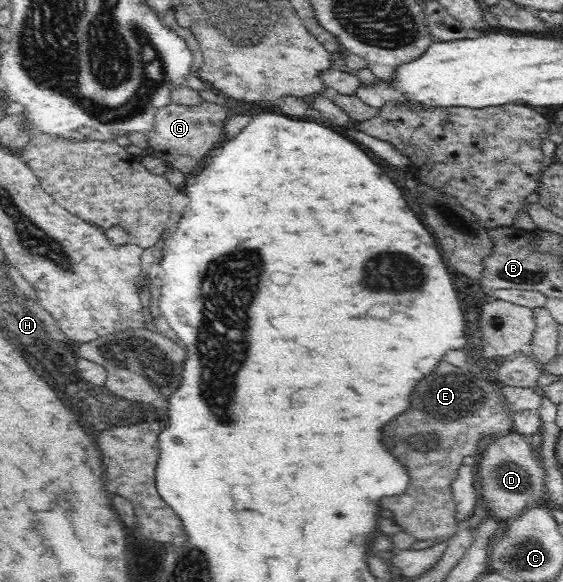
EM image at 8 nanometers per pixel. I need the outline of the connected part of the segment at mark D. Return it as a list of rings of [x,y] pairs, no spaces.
[[[510,431],[498,435],[477,456],[476,469],[480,475],[479,499],[485,502],[488,516],[504,524],[541,499],[547,498],[543,467],[538,463],[532,444],[526,437]]]

